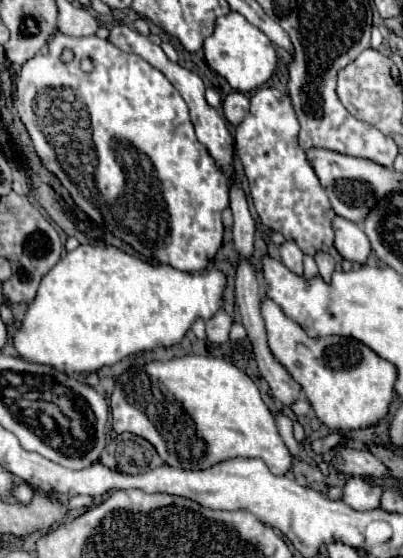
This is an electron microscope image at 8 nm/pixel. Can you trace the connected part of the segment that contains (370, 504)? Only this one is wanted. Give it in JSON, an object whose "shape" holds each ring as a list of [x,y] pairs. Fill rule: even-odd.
{"shape":[[[351,477],[343,487],[343,501],[357,511],[377,509],[381,503],[381,495],[383,487],[365,481],[363,477]]]}

